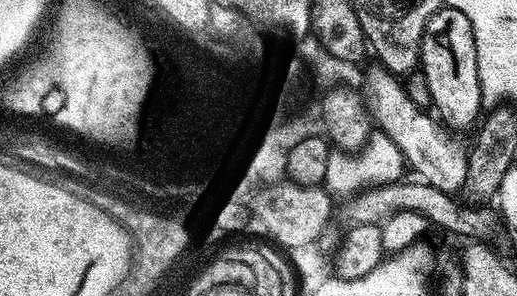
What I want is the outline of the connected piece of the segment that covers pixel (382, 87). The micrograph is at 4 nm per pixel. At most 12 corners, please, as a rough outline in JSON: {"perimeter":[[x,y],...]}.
{"perimeter":[[385,67],[366,94],[373,121],[421,181],[465,187],[464,148]]}

